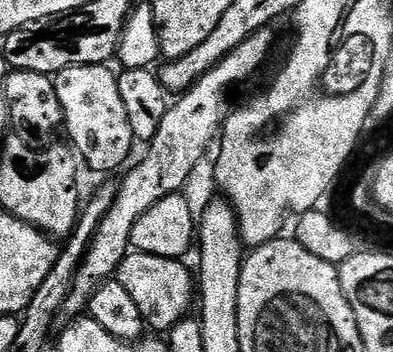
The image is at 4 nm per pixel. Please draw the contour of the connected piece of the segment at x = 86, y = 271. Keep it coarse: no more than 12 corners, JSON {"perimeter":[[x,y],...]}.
{"perimeter":[[251,35],[170,105],[126,176],[63,307],[80,315],[130,253],[139,216],[184,191],[227,114],[260,68]]}

